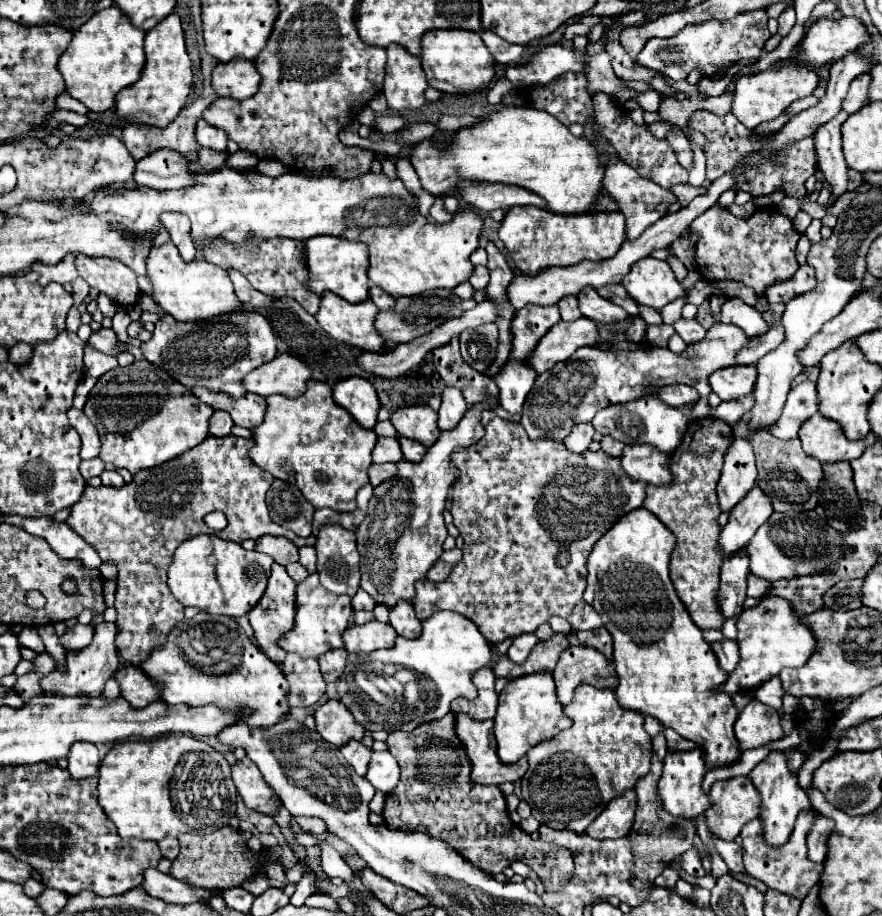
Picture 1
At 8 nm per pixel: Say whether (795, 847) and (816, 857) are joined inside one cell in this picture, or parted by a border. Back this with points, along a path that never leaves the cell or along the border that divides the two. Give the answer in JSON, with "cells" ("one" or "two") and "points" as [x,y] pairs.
{"cells":"two","points":[[819,815],[818,820],[812,826],[811,832],[807,835],[806,844],[808,858],[813,863],[822,864]]}

